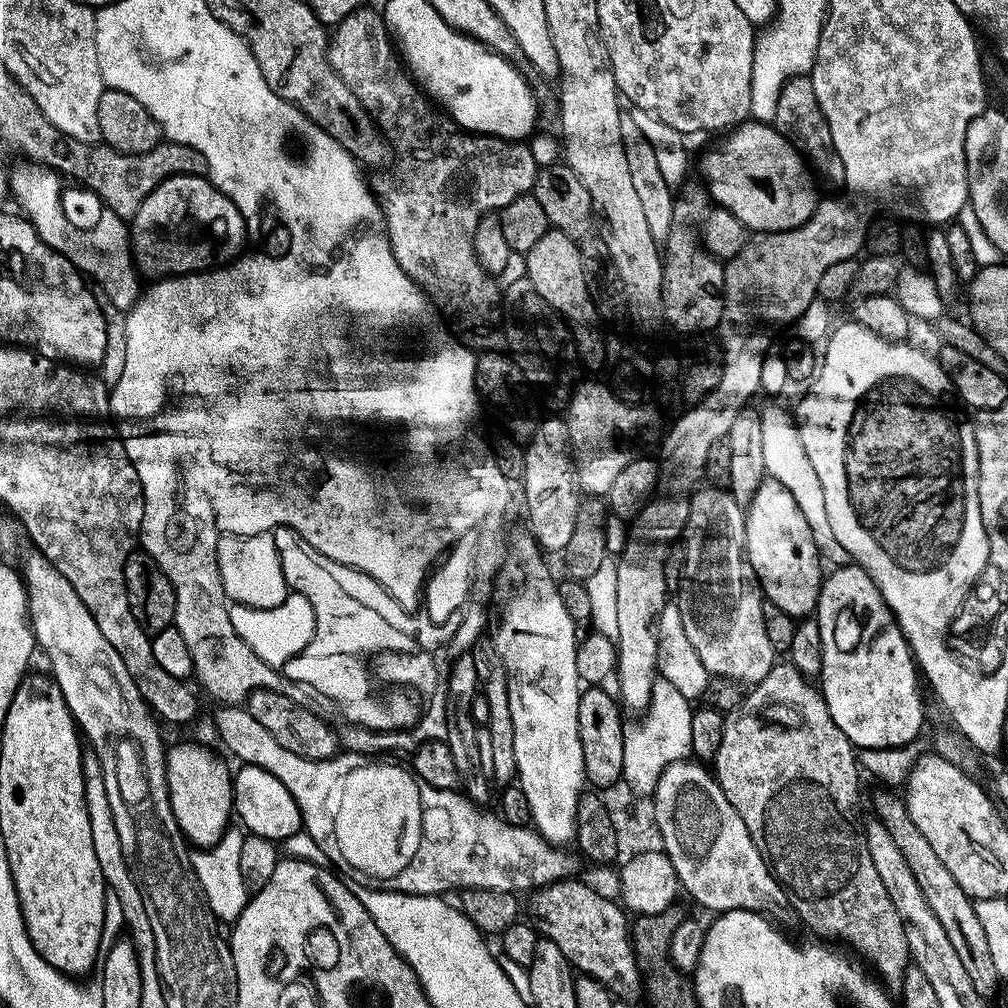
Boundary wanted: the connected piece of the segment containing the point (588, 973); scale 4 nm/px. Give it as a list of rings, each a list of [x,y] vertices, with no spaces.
[[[576,879],[558,880],[554,884],[548,885],[547,888],[533,891],[530,896],[532,901],[526,904],[527,911],[528,908],[532,911],[533,918],[531,917],[531,919],[533,921],[541,920],[548,927],[547,935],[556,943],[558,950],[562,950],[562,954],[577,973],[596,980],[617,1001],[625,1000],[626,1003],[632,1004],[639,996],[641,999],[645,995],[645,973],[640,971],[636,961],[629,913],[615,899],[613,899],[614,901],[607,900],[602,893],[595,892],[590,885],[583,884],[582,881]]]

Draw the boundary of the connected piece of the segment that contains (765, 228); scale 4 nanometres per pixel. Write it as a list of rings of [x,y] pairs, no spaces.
[[[759,122],[740,125],[728,138],[704,160],[703,183],[709,197],[730,210],[752,234],[792,232],[802,227],[815,214],[818,195],[812,189],[813,177],[792,143],[772,124]]]

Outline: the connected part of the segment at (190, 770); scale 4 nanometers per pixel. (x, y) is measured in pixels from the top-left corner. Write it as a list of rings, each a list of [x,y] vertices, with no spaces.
[[[191,742],[192,744],[180,744],[176,749],[174,747],[167,753],[168,755],[168,782],[170,802],[170,816],[181,828],[185,837],[197,849],[205,850],[215,847],[224,833],[230,828],[228,819],[233,819],[234,803],[233,803],[233,773],[228,773],[228,768],[215,756],[211,751],[211,747],[205,746],[199,742]]]

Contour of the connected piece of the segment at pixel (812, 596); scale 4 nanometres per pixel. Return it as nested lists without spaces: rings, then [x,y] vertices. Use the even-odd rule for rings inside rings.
[[[768,478],[746,509],[748,518],[748,560],[754,566],[764,595],[778,610],[797,618],[808,618],[820,604],[822,557],[816,548],[810,522],[798,510],[794,494]]]

